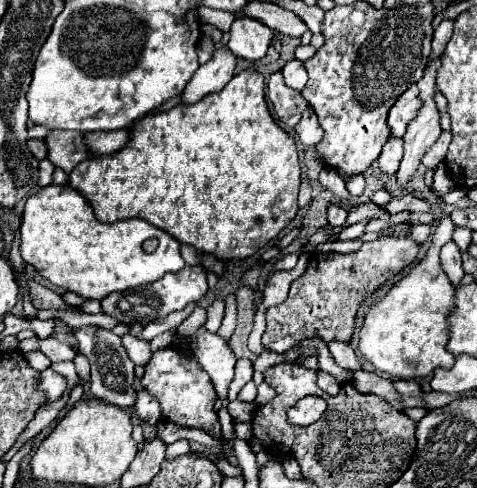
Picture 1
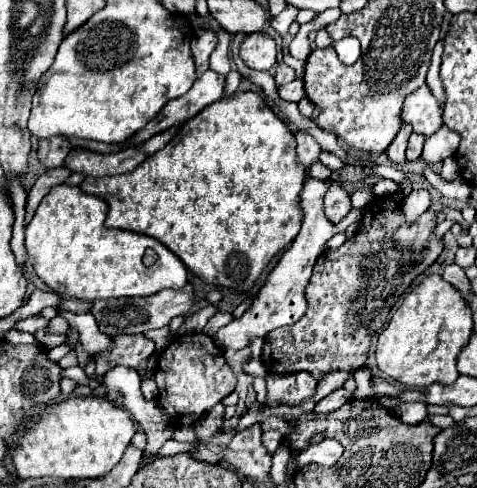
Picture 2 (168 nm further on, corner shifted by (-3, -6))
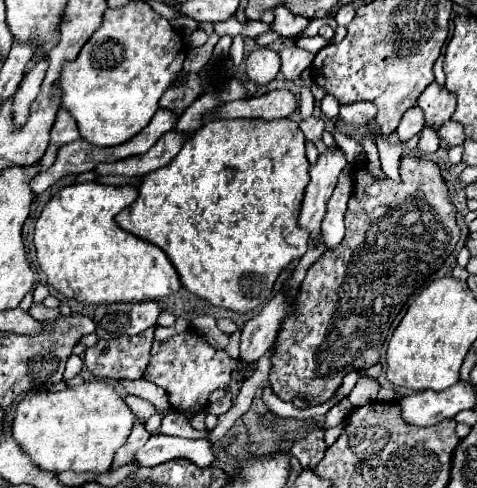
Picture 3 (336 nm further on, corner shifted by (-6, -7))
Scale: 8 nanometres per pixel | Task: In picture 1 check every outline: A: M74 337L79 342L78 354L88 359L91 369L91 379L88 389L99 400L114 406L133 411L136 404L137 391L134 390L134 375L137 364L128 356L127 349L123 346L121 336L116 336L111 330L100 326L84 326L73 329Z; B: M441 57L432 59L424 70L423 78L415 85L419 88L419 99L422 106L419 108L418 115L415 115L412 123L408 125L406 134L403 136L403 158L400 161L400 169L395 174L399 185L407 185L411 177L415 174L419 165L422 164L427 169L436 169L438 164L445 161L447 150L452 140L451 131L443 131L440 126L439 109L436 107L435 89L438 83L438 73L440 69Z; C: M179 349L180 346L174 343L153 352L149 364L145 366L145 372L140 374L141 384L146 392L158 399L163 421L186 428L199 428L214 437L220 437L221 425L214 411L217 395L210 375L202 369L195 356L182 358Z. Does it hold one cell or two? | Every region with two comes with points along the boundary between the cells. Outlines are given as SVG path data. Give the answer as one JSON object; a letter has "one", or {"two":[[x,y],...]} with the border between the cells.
{"A":"one","B":{"two":[[443,131],[421,155],[421,163]]},"C":"one"}

